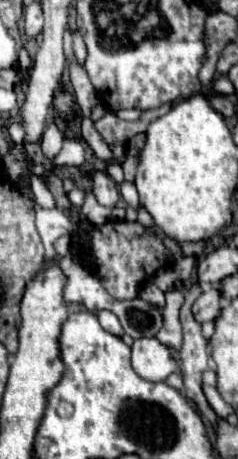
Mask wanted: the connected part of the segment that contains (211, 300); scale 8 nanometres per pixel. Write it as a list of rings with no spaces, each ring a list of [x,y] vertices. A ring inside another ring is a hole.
[[[212,288],[200,294],[200,298],[194,302],[192,312],[198,322],[214,320],[220,314],[220,304],[222,304],[222,292],[218,288]]]

